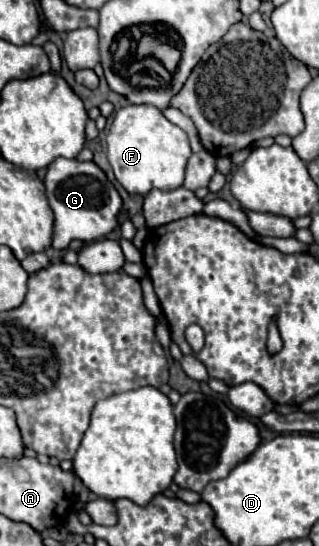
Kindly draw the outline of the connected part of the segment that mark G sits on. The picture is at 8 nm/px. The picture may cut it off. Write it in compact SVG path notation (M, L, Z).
M57 158L49 164L45 176L45 194L55 214L53 248L67 248L71 240L93 242L107 236L117 226L117 214L121 210L121 196L107 180L105 172L95 162Z

